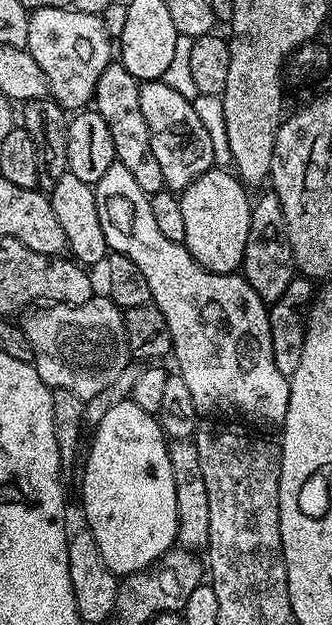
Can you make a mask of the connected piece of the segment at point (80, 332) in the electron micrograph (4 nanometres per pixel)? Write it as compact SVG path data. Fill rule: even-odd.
M94 294L92 299L82 303L37 305L29 313L25 320L20 320L19 326L27 333L27 341L31 341L33 346L33 366L36 367L39 377L43 377L43 381L53 391L71 389L71 393L79 398L91 399L97 393L107 390L115 377L131 362L122 308L114 305L112 299L104 294Z

